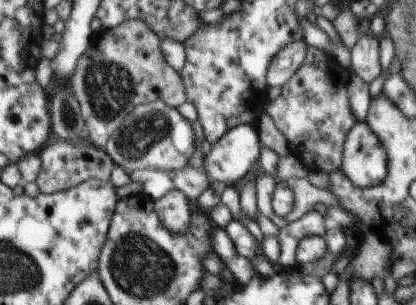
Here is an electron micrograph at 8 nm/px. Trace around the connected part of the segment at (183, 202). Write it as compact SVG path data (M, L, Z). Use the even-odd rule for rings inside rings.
M180 190L168 191L168 194L154 201L154 208L164 228L168 228L172 234L186 234L193 213L186 194Z

